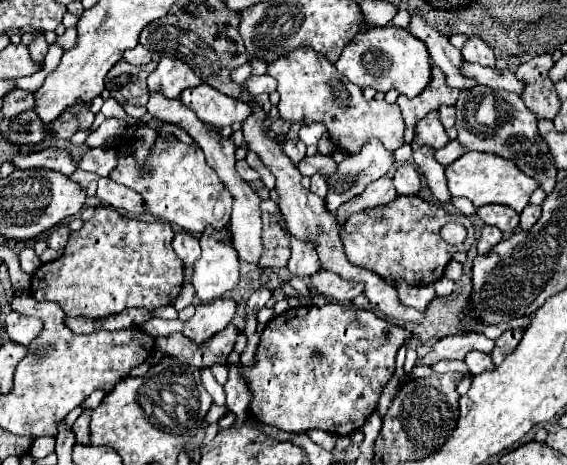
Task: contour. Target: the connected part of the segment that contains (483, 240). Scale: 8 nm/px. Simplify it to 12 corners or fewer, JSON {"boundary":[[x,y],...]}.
{"boundary":[[485,225],[477,243],[477,253],[487,253],[503,239],[497,227]]}

